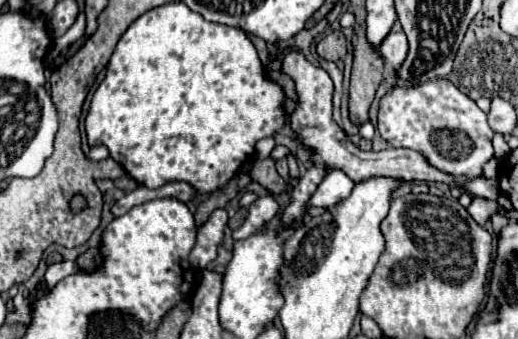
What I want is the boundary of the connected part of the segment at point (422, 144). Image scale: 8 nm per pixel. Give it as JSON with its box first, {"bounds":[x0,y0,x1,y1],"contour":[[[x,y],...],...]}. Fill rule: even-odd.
{"bounds":[379,79,493,177],"contour":[[[447,79],[427,81],[419,87],[395,87],[389,95],[381,99],[379,107],[379,131],[381,137],[387,139],[393,147],[409,147],[423,153],[429,163],[445,173],[463,175],[463,177],[481,177],[481,167],[485,161],[493,157],[493,129],[487,123],[487,115],[475,105],[473,99],[463,95],[453,83]]]}

